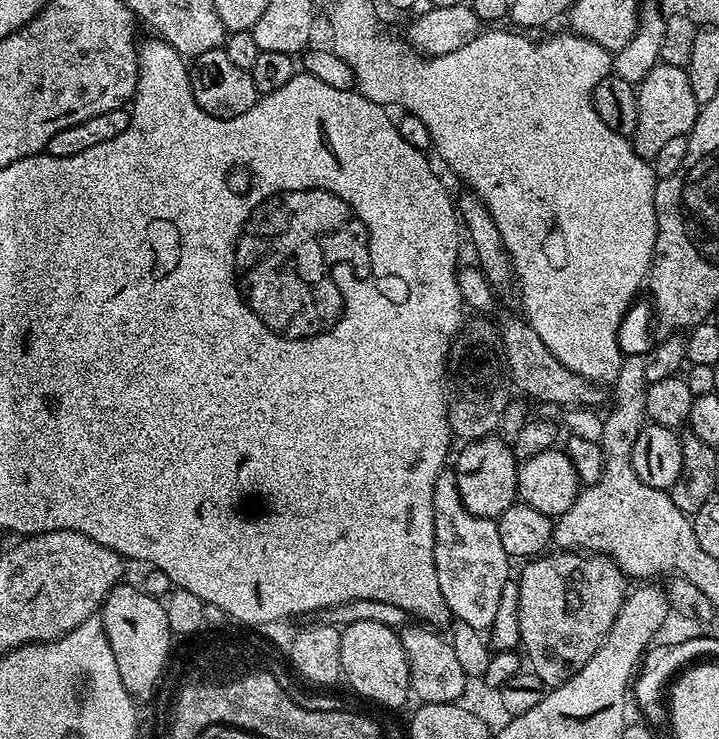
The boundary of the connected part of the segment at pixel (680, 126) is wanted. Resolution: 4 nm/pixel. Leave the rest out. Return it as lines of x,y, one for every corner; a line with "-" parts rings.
659,62
650,69
644,80
638,84
640,97
640,121
634,133
634,147
637,154
646,161
651,161
662,150
670,138
687,136
692,131
701,104
690,90
690,78
687,71
678,66

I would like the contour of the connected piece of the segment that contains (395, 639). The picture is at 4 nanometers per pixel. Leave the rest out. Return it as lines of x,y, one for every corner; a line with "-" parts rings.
354,622
342,628
342,662
340,671
343,679
360,696
381,704
384,708
400,708
410,700
410,670
407,666
407,656
400,641
400,632
390,626
382,626
382,622

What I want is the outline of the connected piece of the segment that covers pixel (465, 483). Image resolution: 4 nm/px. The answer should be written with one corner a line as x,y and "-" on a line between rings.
493,434
484,440
473,440
465,443
456,460
454,471
458,486
458,494
472,516
498,518
511,504
518,500
519,463
512,445
506,439
499,440

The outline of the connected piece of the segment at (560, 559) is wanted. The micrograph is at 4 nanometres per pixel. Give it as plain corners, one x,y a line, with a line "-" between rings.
560,550
542,554
530,561
518,577
519,634
526,652
529,669
546,688
556,687
573,677
593,657
598,646
614,624
614,618
628,593
627,579
621,569
602,554
581,554
574,550

